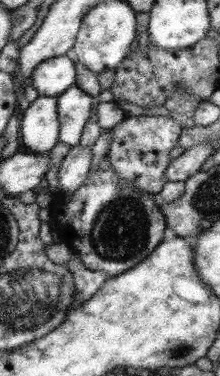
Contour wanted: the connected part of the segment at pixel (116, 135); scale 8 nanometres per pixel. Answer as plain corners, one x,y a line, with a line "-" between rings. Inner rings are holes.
126,116
119,125
109,129
109,132
112,133
112,142
107,159
113,164
117,175
121,179
129,181
130,184
141,191
158,194
164,188
164,185
168,183
166,171
172,161
169,158
169,153
180,139
181,129
179,129
179,125
175,123
174,119
169,119
167,116

